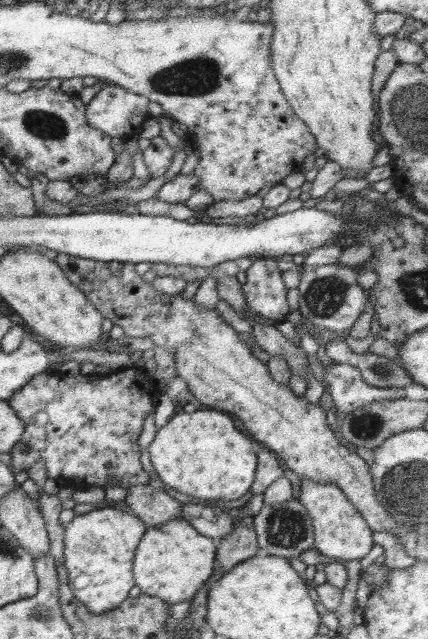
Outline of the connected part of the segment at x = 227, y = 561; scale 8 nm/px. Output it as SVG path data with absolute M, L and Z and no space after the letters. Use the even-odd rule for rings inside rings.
M234 520L233 533L216 542L216 563L228 572L234 565L260 554L256 533L245 527L241 520Z

